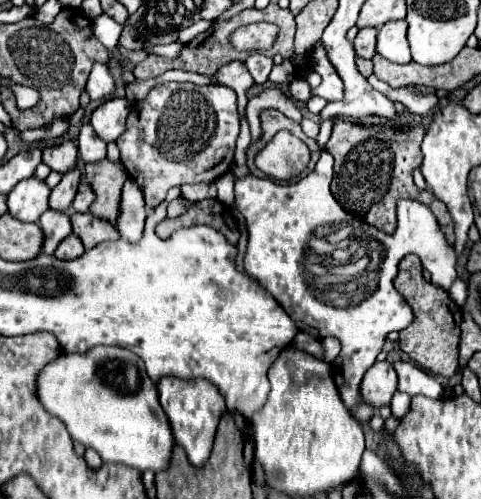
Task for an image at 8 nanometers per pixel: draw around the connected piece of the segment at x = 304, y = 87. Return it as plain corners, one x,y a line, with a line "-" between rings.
294,79
288,87
288,97
294,101
308,101
310,99
310,85
306,79

